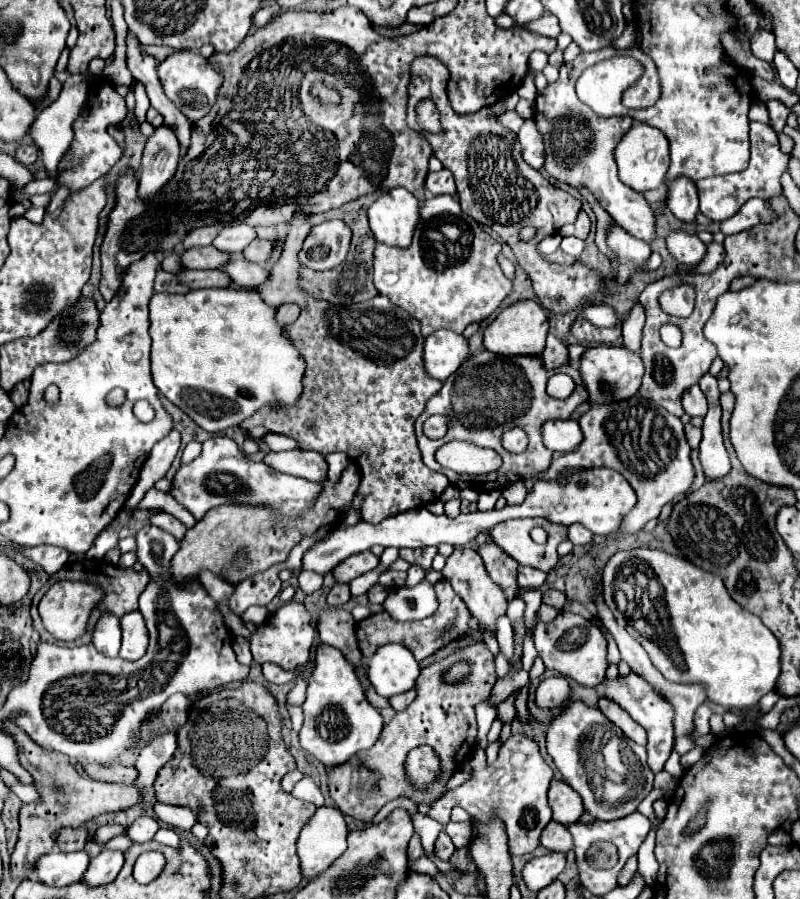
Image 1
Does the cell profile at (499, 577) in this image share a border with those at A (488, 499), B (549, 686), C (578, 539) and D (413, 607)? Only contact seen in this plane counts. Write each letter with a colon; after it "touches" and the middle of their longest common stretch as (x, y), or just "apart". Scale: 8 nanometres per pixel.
A: apart
B: apart
C: apart
D: apart

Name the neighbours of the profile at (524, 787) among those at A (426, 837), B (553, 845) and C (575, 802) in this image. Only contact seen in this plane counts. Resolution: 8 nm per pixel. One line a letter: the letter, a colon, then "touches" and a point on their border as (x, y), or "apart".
A: touches (435, 820)
B: touches (541, 831)
C: touches (548, 801)

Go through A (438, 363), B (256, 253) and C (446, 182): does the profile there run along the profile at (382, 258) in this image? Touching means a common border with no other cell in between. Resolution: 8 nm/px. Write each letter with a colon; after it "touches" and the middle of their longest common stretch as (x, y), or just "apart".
A: touches (444, 328)
B: apart
C: touches (443, 194)

